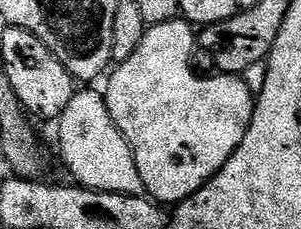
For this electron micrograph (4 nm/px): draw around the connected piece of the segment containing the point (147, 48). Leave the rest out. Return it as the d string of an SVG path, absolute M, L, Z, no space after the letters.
M173 16L169 22L150 25L145 31L143 40L139 40L139 48L135 48L135 52L131 52L129 59L116 67L117 71L114 69L108 75L108 78L110 77L109 87L103 90L111 120L118 126L119 132L126 138L127 144L130 145L131 152L134 154L135 165L139 170L140 179L145 185L145 193L158 204L176 204L202 190L221 171L223 164L227 164L227 160L231 160L235 148L239 148L239 144L243 144L243 136L247 136L247 128L253 119L255 94L249 90L241 76L233 72L217 72L212 75L214 78L200 78L193 71L193 45L197 42L193 33L195 33L194 27L177 16Z

